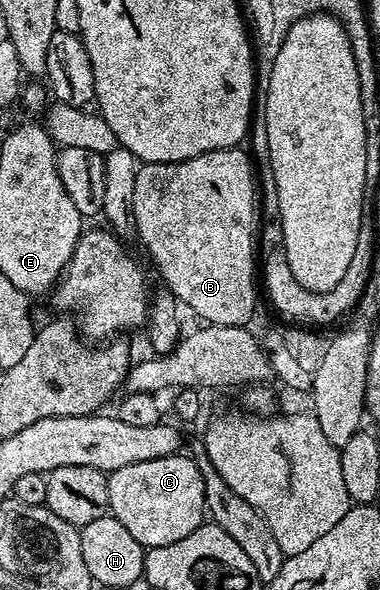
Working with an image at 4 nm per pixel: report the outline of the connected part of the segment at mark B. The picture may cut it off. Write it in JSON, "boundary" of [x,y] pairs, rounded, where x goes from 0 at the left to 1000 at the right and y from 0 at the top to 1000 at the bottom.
{"boundary":[[[603,249],[576,256],[550,256],[471,276],[374,276],[358,293],[358,315],[347,325],[347,361],[353,363],[361,410],[374,410],[376,422],[395,431],[395,439],[405,444],[418,469],[437,478],[429,480],[434,492],[450,493],[492,529],[495,525],[513,527],[534,541],[529,546],[555,554],[647,554],[655,541],[668,534],[679,500],[684,507],[684,493],[674,485],[674,446],[668,453],[668,300],[674,307],[674,283],[661,264],[645,254],[639,256],[626,249]]]}

